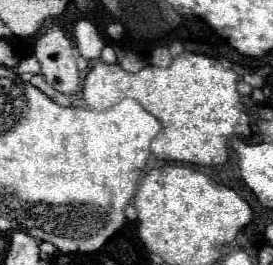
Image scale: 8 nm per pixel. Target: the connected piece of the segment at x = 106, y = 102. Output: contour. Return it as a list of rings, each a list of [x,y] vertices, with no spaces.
[[[183,51],[167,69],[147,65],[137,73],[127,73],[119,65],[97,63],[85,79],[83,101],[91,109],[109,109],[125,97],[137,99],[163,125],[163,131],[151,143],[157,159],[213,167],[227,162],[233,137],[246,140],[251,137],[249,117],[237,93],[237,81],[237,73],[225,69],[217,59]]]

